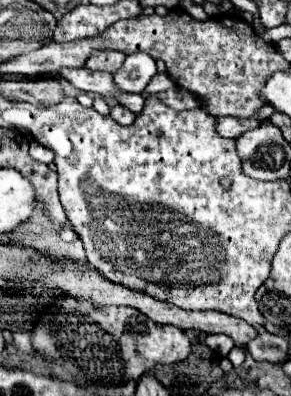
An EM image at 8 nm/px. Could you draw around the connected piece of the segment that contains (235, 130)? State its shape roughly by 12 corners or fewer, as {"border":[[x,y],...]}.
{"border":[[216,117],[216,133],[236,139],[256,127],[256,119]]}

